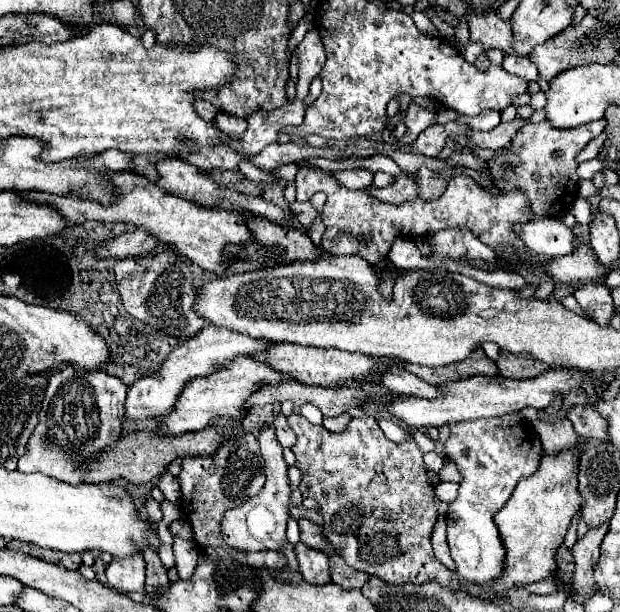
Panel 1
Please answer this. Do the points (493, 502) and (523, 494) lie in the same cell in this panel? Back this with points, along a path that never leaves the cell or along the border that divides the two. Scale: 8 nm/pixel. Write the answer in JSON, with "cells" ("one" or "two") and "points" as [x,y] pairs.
{"cells":"two","points":[[502,541],[499,527],[494,521],[495,514],[509,501],[517,484],[523,478],[529,477],[533,472],[537,471],[541,459]]}

